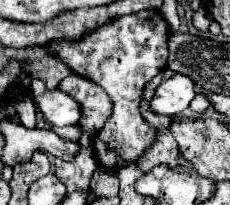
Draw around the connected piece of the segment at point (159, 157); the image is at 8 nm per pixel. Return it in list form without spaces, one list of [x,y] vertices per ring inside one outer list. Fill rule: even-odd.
[[[169,130],[157,132],[155,142],[141,154],[141,160],[137,160],[137,166],[145,172],[155,168],[157,164],[169,164],[169,166],[179,166],[179,148],[177,142],[173,140],[173,134]]]

